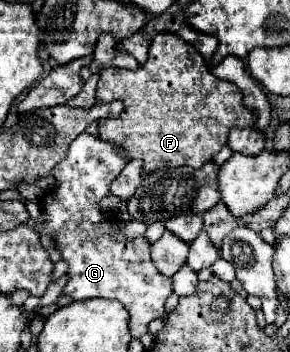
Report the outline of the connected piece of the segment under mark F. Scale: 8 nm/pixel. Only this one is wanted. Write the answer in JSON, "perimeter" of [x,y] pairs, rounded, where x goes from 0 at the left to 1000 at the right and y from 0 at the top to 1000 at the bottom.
{"perimeter":[[[572,88],[545,94],[524,111],[510,173],[497,179],[497,190],[483,185],[469,202],[407,190],[352,196],[331,276],[338,287],[393,287],[393,281],[428,287],[428,315],[414,332],[338,344],[345,389],[428,418],[448,452],[490,452],[503,491],[621,469],[697,474],[786,401],[793,361],[869,361],[883,349],[883,321],[869,321],[848,298],[834,298],[828,253],[786,230],[759,230],[752,219],[738,219],[717,202],[703,162],[655,122],[621,111],[607,94]]]}

